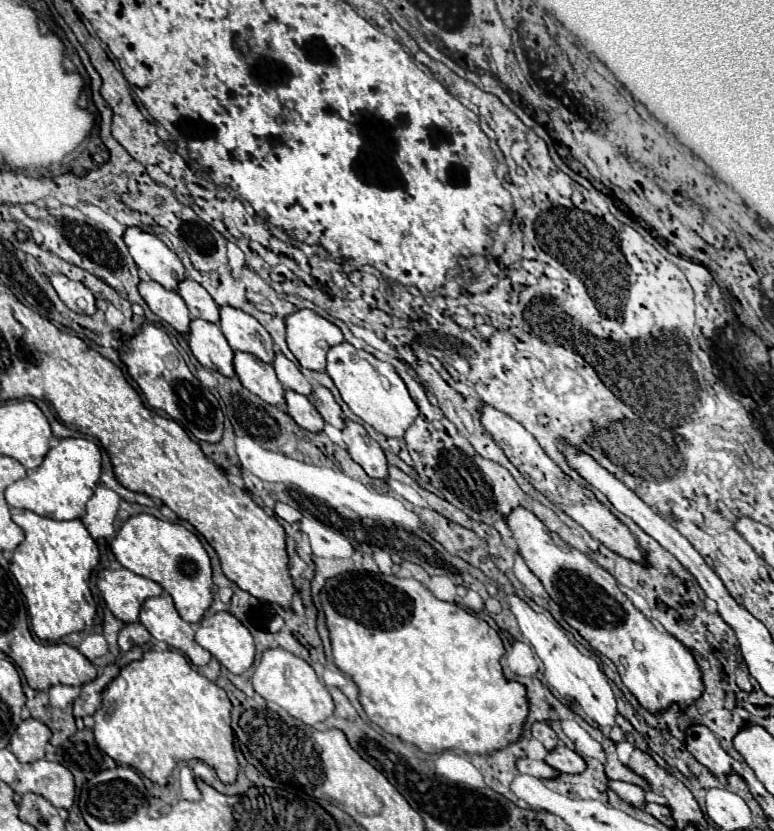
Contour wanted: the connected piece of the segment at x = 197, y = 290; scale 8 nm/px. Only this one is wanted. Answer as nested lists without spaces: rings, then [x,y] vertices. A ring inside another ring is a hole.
[[[190,278],[180,280],[176,292],[186,302],[192,318],[204,318],[204,320],[214,322],[214,324],[220,320],[216,302],[212,302],[212,298],[208,298],[208,292],[196,280],[190,280]]]

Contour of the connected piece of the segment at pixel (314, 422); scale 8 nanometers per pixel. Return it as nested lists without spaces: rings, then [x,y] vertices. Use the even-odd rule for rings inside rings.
[[[284,390],[284,398],[286,398],[286,412],[294,418],[294,422],[298,426],[302,426],[304,430],[310,430],[310,432],[322,430],[324,420],[320,418],[320,414],[316,414],[316,408],[308,400],[308,396],[302,396],[294,390]]]

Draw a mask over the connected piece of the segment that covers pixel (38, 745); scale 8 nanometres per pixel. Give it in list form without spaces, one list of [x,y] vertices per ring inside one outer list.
[[[34,718],[24,720],[18,728],[16,734],[12,736],[10,750],[20,762],[36,762],[42,760],[46,754],[46,744],[50,742],[50,728]]]

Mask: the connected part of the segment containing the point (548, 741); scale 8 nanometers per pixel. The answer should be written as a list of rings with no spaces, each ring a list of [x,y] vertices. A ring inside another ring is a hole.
[[[536,722],[536,724],[532,726],[532,736],[538,738],[548,752],[552,752],[552,750],[556,748],[556,744],[558,744],[556,732],[554,732],[546,722]]]

